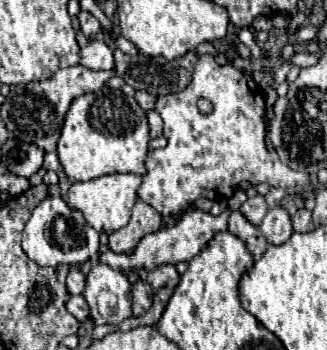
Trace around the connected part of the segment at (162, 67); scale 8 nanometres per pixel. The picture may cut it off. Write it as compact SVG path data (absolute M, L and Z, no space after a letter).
M114 50L114 70L130 84L134 90L146 90L154 96L170 94L186 88L196 64L196 54L188 52L176 60L166 60L162 56L136 54L128 56L122 50Z

